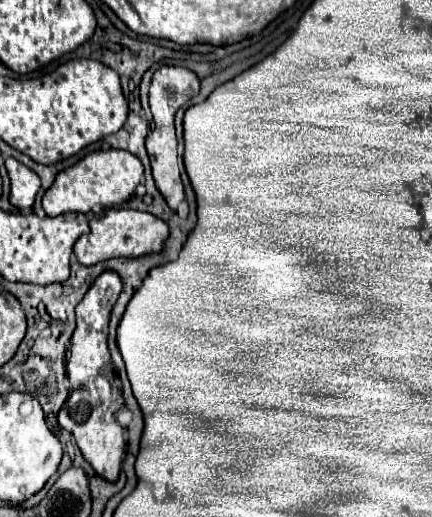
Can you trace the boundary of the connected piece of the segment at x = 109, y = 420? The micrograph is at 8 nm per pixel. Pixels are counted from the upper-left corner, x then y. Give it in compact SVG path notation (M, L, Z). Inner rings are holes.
M102 272L92 288L86 292L82 302L76 306L76 330L70 346L70 360L66 374L70 380L68 398L58 412L58 424L68 430L84 454L86 462L96 470L98 476L108 482L116 482L120 474L120 464L124 458L124 430L118 424L114 412L122 406L120 388L114 374L114 364L106 346L108 340L108 320L110 310L122 290L122 280L116 272Z

